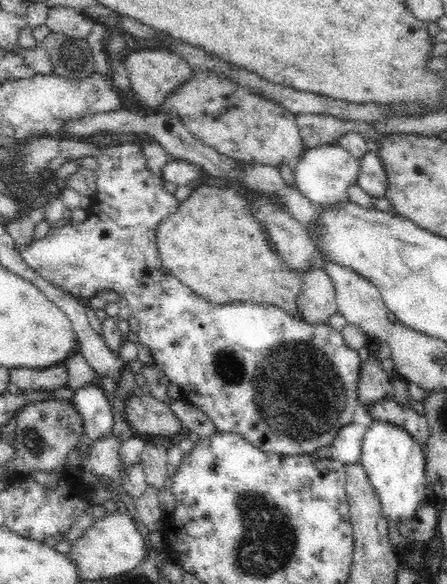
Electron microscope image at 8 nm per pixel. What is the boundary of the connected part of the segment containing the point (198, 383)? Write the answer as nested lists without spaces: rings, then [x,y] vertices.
[[[99,139],[95,144],[98,152],[94,155],[97,159],[99,167],[95,169],[94,175],[97,193],[93,196],[92,204],[88,212],[88,217],[77,223],[64,223],[62,226],[57,225],[51,228],[47,235],[42,239],[35,240],[25,247],[16,247],[16,251],[25,265],[36,269],[43,279],[52,283],[55,287],[70,293],[77,300],[85,303],[89,302],[92,297],[103,289],[111,289],[115,291],[119,297],[127,300],[128,307],[132,311],[132,316],[136,320],[136,330],[140,342],[149,349],[154,359],[155,366],[159,367],[165,376],[169,378],[171,384],[179,385],[185,402],[195,405],[211,418],[217,432],[237,434],[244,437],[251,445],[257,447],[261,451],[269,454],[281,455],[307,455],[317,451],[320,447],[329,446],[335,441],[337,432],[344,428],[348,423],[353,422],[353,414],[358,404],[358,381],[360,380],[360,367],[363,360],[363,353],[355,349],[351,349],[345,342],[342,333],[335,331],[334,328],[328,326],[327,323],[305,323],[292,314],[287,314],[283,309],[274,307],[273,305],[258,305],[256,303],[231,303],[223,305],[213,305],[200,294],[195,293],[189,286],[183,285],[168,269],[164,268],[161,263],[160,254],[157,250],[157,229],[160,228],[160,221],[171,217],[173,213],[177,213],[177,209],[181,207],[181,203],[173,194],[167,193],[161,189],[164,180],[160,175],[154,175],[148,169],[147,160],[141,147],[137,141],[131,139],[111,139],[104,141]]]

